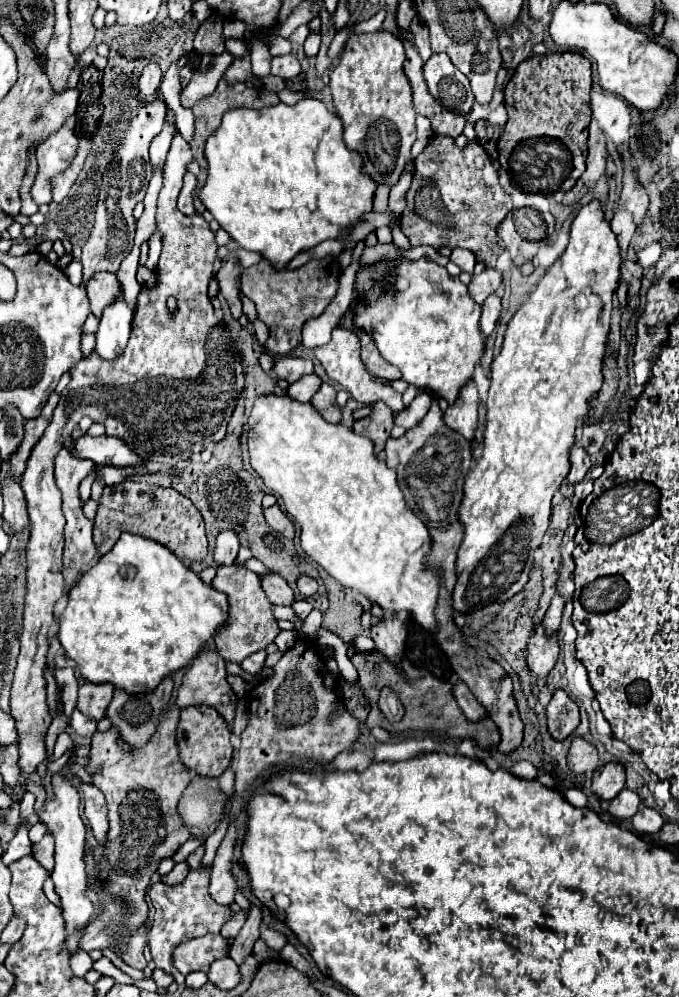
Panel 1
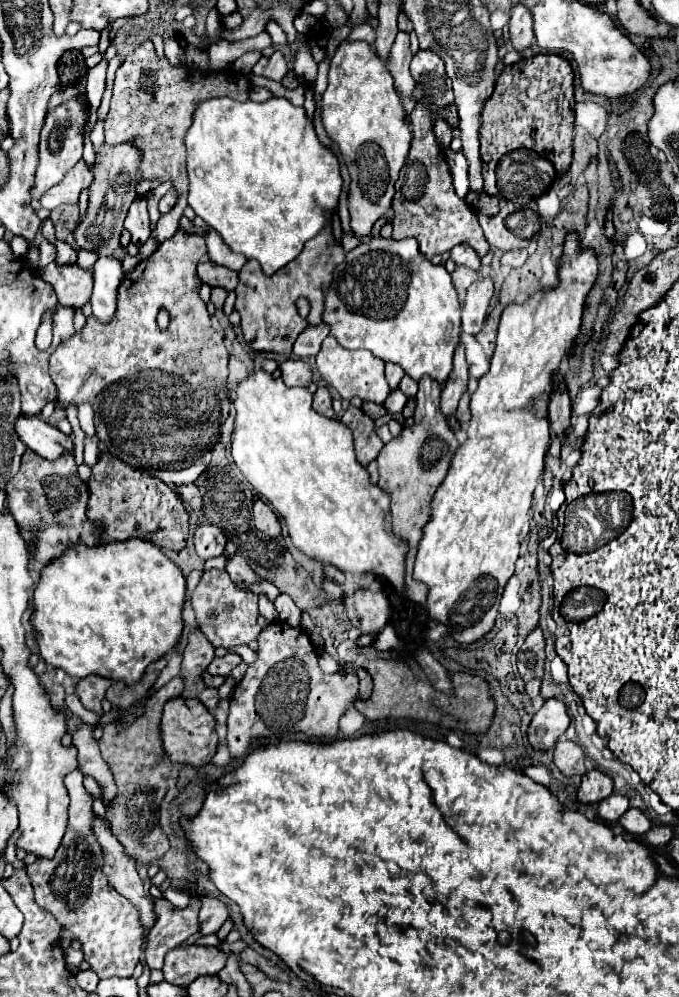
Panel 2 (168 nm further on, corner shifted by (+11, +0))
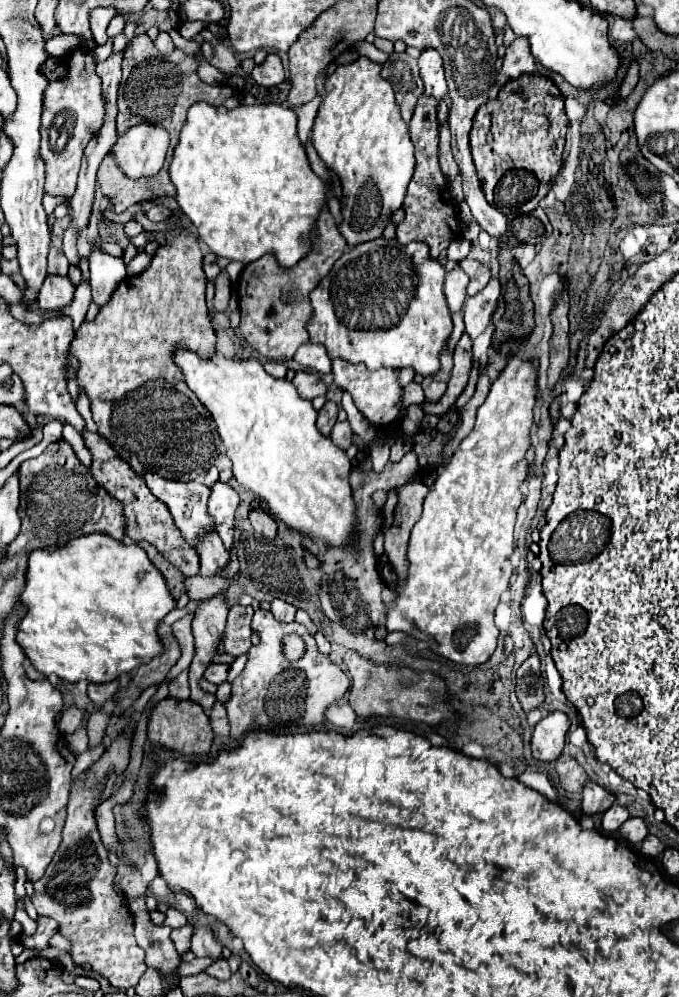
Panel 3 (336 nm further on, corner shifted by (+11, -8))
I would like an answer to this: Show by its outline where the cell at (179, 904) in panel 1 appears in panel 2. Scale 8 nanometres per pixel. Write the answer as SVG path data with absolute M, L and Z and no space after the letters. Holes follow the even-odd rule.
M165 897L153 899L155 923L149 929L145 943L145 961L151 969L163 967L163 957L169 949L181 947L191 935L199 931L199 897L191 897L185 909L173 907Z

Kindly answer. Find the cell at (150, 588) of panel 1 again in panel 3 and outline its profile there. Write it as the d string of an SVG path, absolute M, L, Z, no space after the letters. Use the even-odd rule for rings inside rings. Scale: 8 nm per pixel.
M89 533L83 537L77 537L65 545L61 545L59 549L35 549L29 553L29 561L27 561L27 573L25 573L25 589L19 595L21 605L27 607L27 615L23 615L23 619L17 625L17 637L15 641L21 645L21 649L25 651L27 659L31 661L31 665L43 673L43 675L57 675L59 679L67 681L67 683L77 683L81 679L87 679L91 683L109 683L129 671L133 671L137 665L143 665L145 661L151 661L157 653L161 653L161 641L157 635L157 623L171 611L175 609L175 599L169 595L169 589L165 585L163 575L153 567L153 563L149 561L147 553L139 547L139 545L123 545L121 541L115 541L103 533Z

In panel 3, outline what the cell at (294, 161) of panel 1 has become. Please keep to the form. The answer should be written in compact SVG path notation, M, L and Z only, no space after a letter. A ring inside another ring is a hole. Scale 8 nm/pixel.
M197 103L189 109L175 147L169 175L175 185L175 201L191 219L199 239L211 253L231 261L249 263L265 253L275 253L281 267L295 265L309 251L311 229L321 205L325 205L329 187L311 171L307 155L297 135L297 115L293 109L269 105L239 105L235 109Z

